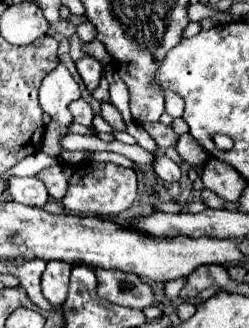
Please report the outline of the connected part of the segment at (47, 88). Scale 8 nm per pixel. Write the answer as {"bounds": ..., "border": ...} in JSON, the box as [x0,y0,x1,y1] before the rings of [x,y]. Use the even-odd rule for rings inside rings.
{"bounds":[39,63,81,159],"border":[[[59,63],[55,71],[51,71],[39,89],[39,103],[47,115],[51,115],[49,125],[45,127],[45,135],[41,141],[41,151],[49,157],[57,159],[61,153],[61,139],[69,133],[69,125],[73,115],[69,111],[69,103],[79,99],[81,91],[75,79],[69,75],[67,67]]]}

